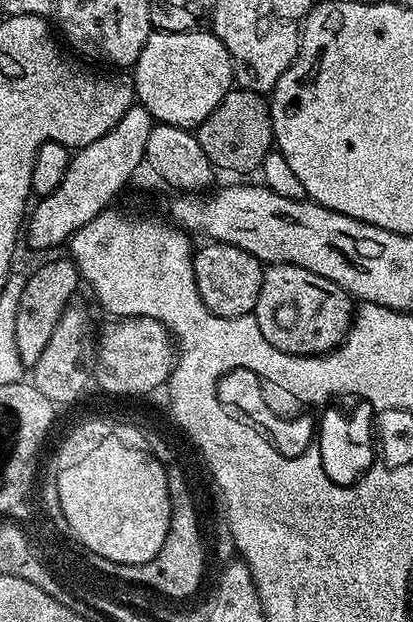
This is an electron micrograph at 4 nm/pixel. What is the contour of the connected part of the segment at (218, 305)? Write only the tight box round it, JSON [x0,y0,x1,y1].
[193,242,264,318]

